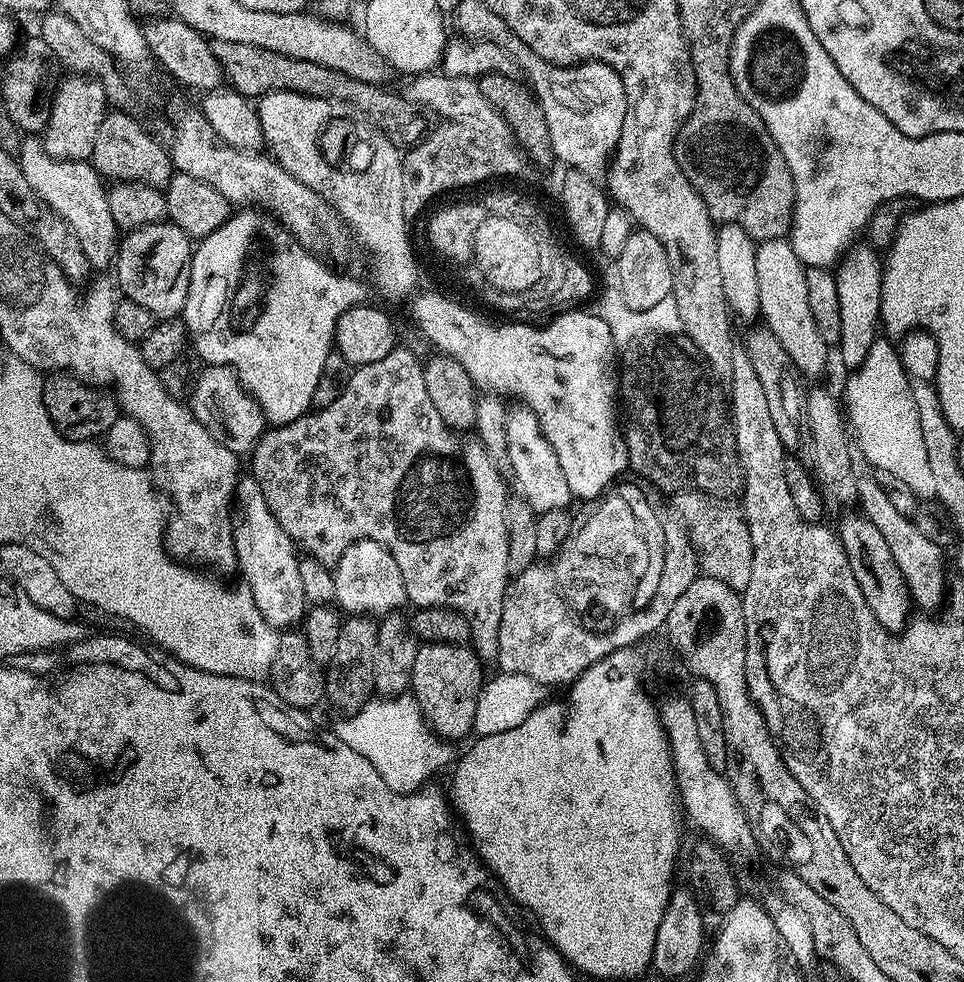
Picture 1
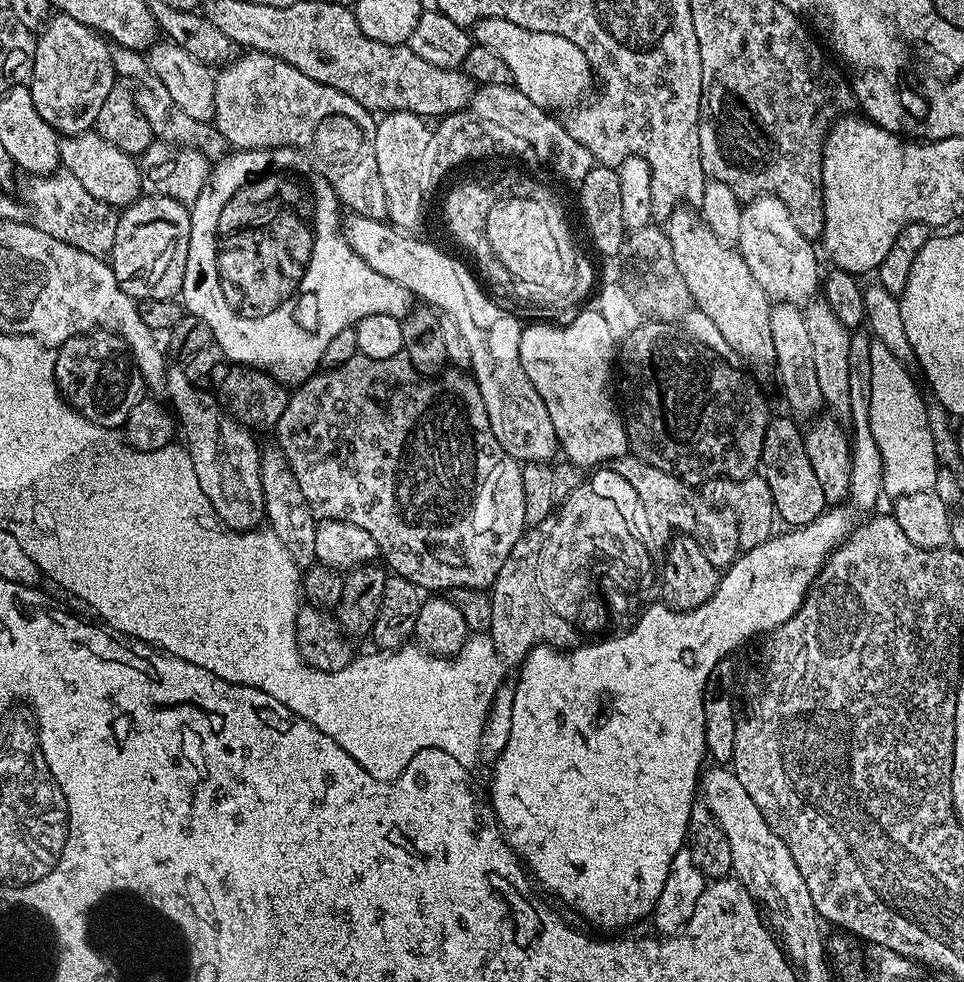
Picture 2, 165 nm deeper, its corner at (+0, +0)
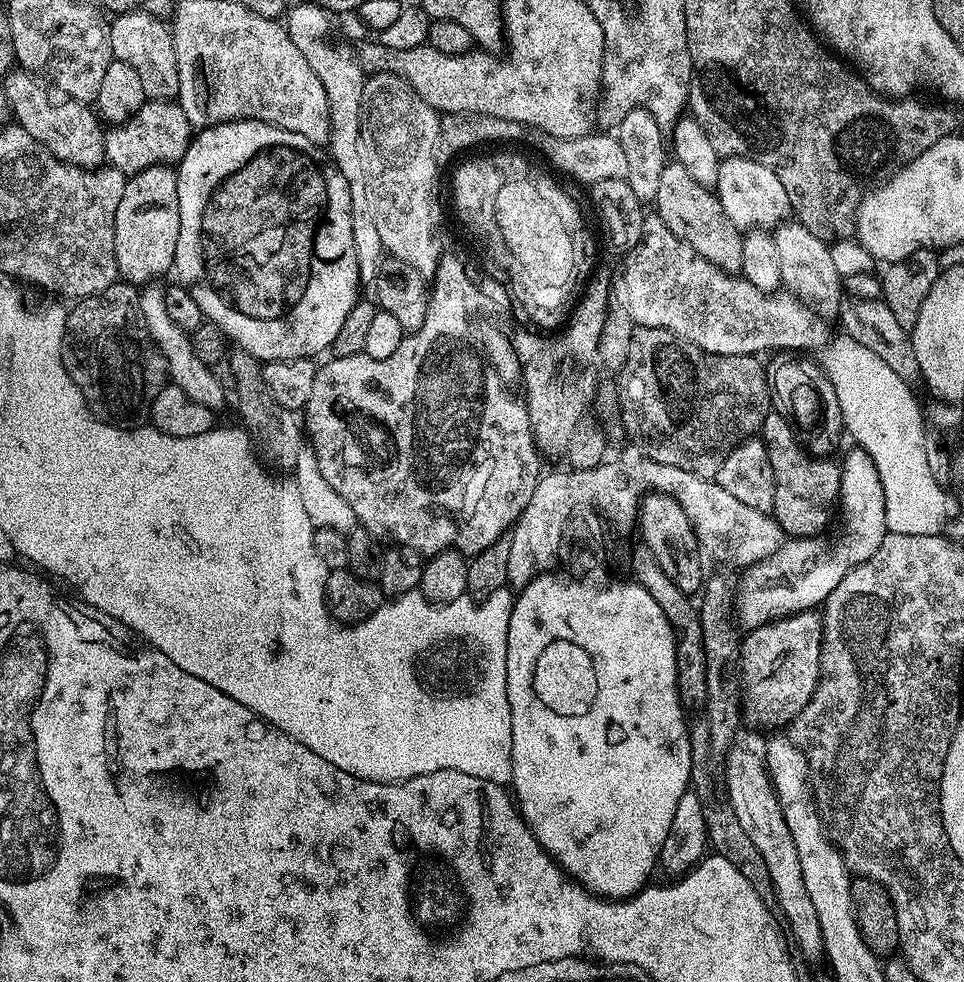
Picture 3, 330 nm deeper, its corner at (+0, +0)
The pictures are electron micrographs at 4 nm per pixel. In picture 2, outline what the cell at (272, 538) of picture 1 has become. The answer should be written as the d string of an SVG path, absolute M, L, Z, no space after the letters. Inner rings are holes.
M169 367L166 396L172 399L170 406L178 421L179 431L180 428L184 431L182 440L194 462L194 474L198 474L198 486L202 486L202 490L210 498L220 521L228 528L237 530L251 530L261 527L266 516L266 505L262 490L262 474L260 473L261 445L256 444L255 438L252 437L255 435L243 424L237 422L211 391L194 386L194 383L186 378L183 367Z

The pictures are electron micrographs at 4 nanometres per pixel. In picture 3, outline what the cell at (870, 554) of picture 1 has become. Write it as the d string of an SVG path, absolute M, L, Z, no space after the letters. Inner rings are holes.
M781 350L771 357L772 361L767 361L766 371L770 377L770 400L774 405L774 410L782 414L788 423L792 425L793 432L796 433L796 439L812 455L821 458L827 457L828 452L840 440L840 432L845 431L842 410L838 406L838 394L834 394L834 386L830 378L825 374L823 368L815 359L809 358L804 354L797 354L789 350Z

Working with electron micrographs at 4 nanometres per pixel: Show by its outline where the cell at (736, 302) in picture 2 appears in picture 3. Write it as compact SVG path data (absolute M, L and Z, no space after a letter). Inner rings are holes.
M675 162L665 163L662 179L658 181L658 194L654 201L655 215L666 222L666 226L682 242L689 244L702 258L706 258L723 272L740 272L742 266L742 232L722 210L722 202L715 191L708 189L686 171L686 166Z

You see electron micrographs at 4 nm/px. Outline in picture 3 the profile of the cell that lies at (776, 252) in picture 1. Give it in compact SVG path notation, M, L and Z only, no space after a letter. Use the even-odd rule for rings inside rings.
M745 156L721 159L718 166L718 182L714 191L722 202L722 210L726 210L730 222L734 222L741 230L749 226L768 226L764 224L776 226L789 219L788 195L778 174L774 174L774 170L758 162L747 160Z

